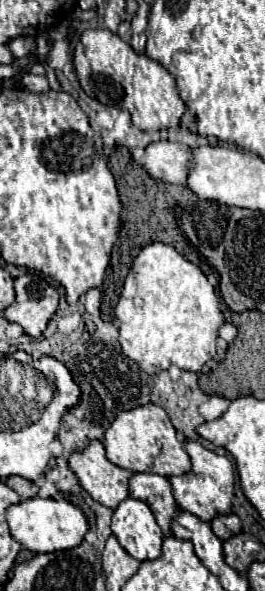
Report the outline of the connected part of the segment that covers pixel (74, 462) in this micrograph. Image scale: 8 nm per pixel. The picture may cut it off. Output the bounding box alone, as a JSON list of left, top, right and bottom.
[68,441,132,509]

